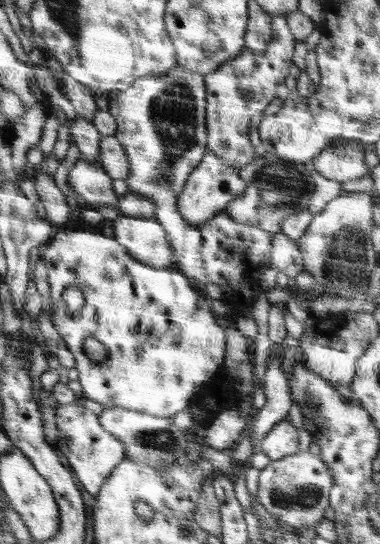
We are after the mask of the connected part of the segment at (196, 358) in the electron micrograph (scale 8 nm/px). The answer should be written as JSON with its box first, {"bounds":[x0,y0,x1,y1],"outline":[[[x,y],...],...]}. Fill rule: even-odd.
{"bounds":[40,231,227,417],"outline":[[[59,231],[56,235],[53,235],[48,243],[44,246],[42,260],[40,262],[40,273],[47,280],[49,284],[50,297],[52,298],[52,319],[53,325],[57,329],[60,337],[64,339],[70,353],[74,355],[76,359],[76,369],[79,373],[79,381],[81,383],[83,392],[81,398],[88,398],[92,401],[97,401],[106,408],[121,407],[124,409],[131,409],[134,411],[140,411],[140,413],[147,413],[148,415],[160,416],[160,417],[172,417],[180,411],[186,410],[187,405],[192,401],[193,397],[197,393],[201,393],[209,386],[210,381],[214,379],[216,373],[221,370],[224,363],[225,349],[227,348],[227,334],[216,321],[214,320],[213,310],[211,308],[211,300],[202,294],[202,286],[196,281],[189,279],[178,269],[168,268],[155,268],[150,265],[146,265],[141,261],[138,261],[134,257],[130,257],[126,248],[120,245],[120,242],[116,241],[112,237],[106,237],[102,233],[92,233],[92,231]],[[69,285],[75,285],[82,295],[84,295],[84,305],[79,309],[77,314],[70,313],[65,314],[64,305],[62,301],[62,293],[66,291]],[[87,337],[93,337],[108,351],[109,358],[104,362],[87,361],[84,351],[84,342]]]}

